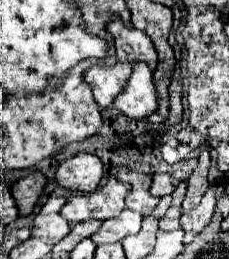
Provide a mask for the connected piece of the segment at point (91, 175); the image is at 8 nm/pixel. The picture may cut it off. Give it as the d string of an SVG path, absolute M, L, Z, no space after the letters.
M79 152L77 156L65 160L55 174L55 182L67 190L93 192L103 176L103 164L95 154Z

